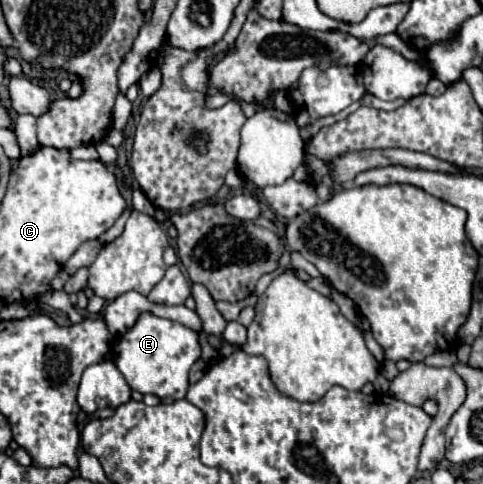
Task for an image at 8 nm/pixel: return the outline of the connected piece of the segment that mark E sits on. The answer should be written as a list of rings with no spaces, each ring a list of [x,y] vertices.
[[[144,312],[138,316],[136,324],[114,340],[112,344],[112,360],[116,368],[122,372],[124,380],[132,390],[140,394],[154,394],[162,400],[162,404],[170,404],[180,400],[188,392],[188,370],[200,358],[200,342],[198,334],[190,328],[158,318],[152,312]]]

